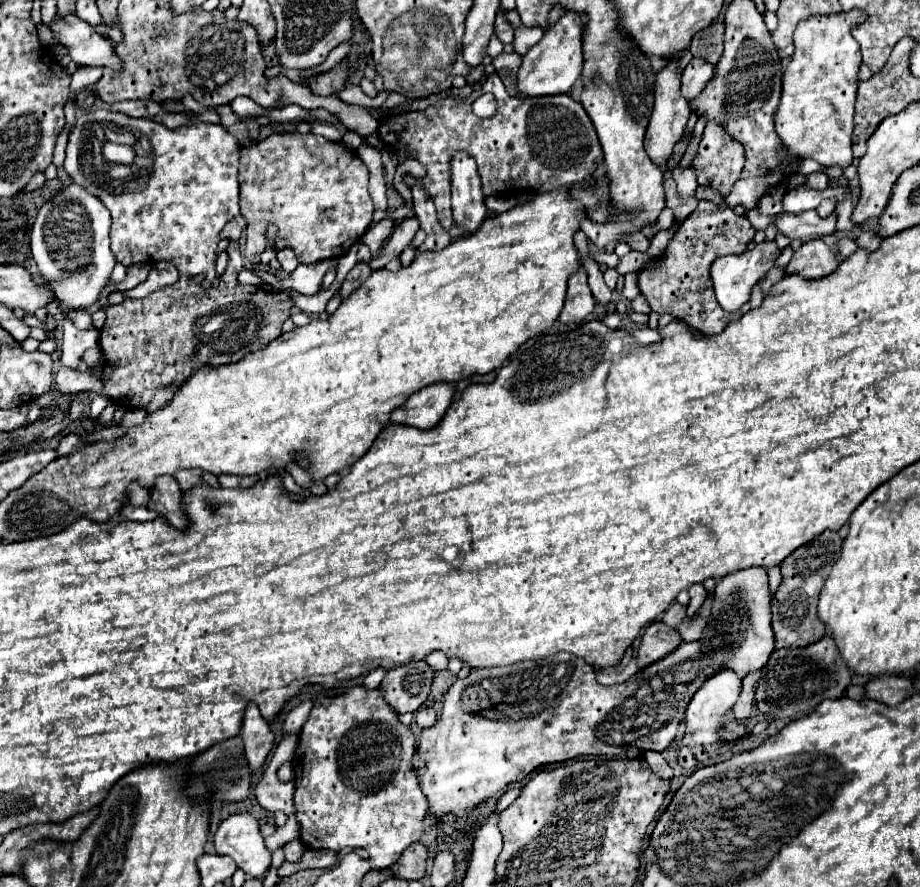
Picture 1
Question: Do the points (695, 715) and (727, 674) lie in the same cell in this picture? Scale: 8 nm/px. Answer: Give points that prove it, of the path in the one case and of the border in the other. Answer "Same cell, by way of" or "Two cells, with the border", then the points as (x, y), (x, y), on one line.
Same cell, by way of (713, 698)

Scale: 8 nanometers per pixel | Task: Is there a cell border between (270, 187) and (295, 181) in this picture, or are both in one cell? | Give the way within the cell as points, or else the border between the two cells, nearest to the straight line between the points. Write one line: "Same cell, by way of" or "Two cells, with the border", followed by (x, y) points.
Same cell, by way of (282, 182)

